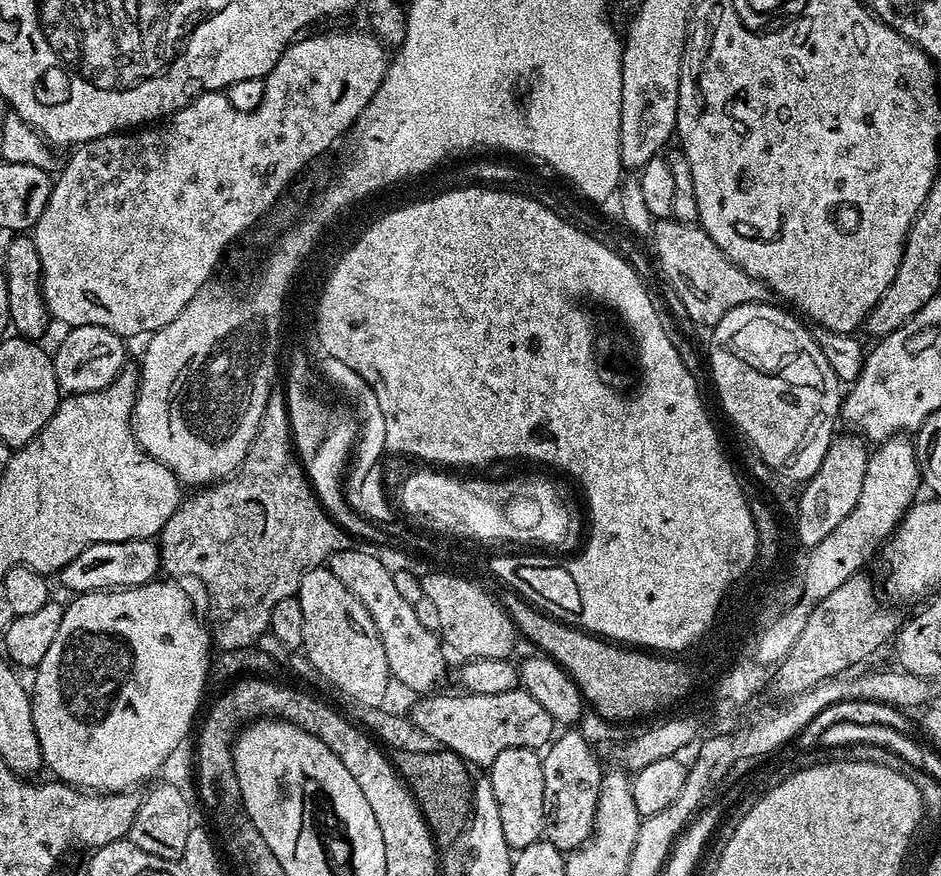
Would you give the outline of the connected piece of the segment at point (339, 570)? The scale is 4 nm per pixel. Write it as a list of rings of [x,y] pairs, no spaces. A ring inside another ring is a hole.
[[[353,546],[335,552],[326,566],[334,578],[338,578],[338,582],[342,582],[342,586],[346,586],[346,590],[350,590],[350,594],[354,594],[362,606],[366,606],[366,614],[374,618],[374,626],[386,650],[389,677],[412,692],[420,692],[416,694],[428,694],[439,689],[436,687],[448,672],[448,664],[444,661],[445,645],[437,633],[422,626],[416,606],[402,598],[402,593],[394,586],[393,573],[382,566],[375,551],[363,552],[359,546]]]

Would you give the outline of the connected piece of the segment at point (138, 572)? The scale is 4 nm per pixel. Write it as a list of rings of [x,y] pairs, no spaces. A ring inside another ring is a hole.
[[[155,539],[151,540],[127,540],[126,542],[98,542],[91,544],[78,558],[71,560],[65,568],[61,568],[58,573],[60,584],[64,588],[69,588],[69,593],[79,594],[81,592],[103,592],[113,588],[133,588],[150,583],[157,579],[160,567],[160,545]]]

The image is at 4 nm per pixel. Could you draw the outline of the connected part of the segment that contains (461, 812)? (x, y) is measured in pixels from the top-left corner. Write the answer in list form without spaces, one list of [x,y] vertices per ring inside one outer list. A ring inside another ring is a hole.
[[[447,749],[430,753],[398,750],[390,759],[411,790],[437,847],[442,850],[452,847],[459,837],[465,835],[472,815],[475,783],[467,761]]]

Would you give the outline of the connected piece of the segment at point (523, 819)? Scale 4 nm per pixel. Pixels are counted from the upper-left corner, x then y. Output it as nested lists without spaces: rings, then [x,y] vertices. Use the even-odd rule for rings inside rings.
[[[519,748],[502,750],[489,767],[488,779],[494,787],[495,801],[499,804],[502,832],[508,846],[520,851],[543,837],[546,811],[545,786],[542,775],[542,756],[537,749]]]

